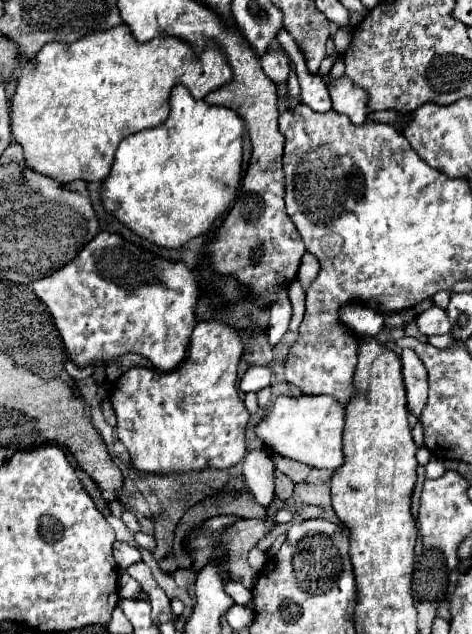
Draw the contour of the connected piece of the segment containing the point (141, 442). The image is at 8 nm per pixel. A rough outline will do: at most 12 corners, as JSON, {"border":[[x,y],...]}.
{"border":[[192,331],[164,373],[110,389],[144,473],[226,469],[246,455],[240,335]]}

